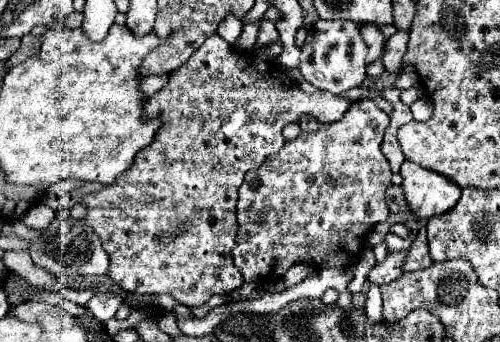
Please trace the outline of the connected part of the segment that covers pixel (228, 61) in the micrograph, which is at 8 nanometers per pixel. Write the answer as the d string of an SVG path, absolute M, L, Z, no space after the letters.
M221 36L207 38L203 42L203 46L189 58L189 62L185 62L181 68L177 68L169 76L169 82L159 92L155 92L153 98L149 98L145 102L145 116L149 116L149 118L161 118L161 122L163 122L163 126L157 130L155 140L147 148L143 148L143 150L137 152L133 164L113 184L105 186L103 190L99 190L95 194L89 194L89 196L85 196L81 200L87 206L87 216L85 216L87 224L101 238L103 250L109 254L109 270L107 270L107 274L125 292L133 292L133 294L171 294L183 306L201 306L211 296L215 296L215 294L229 294L231 290L239 288L243 284L243 280L241 280L241 274L237 272L237 268L233 264L231 250L233 250L235 236L237 236L237 210L235 210L235 204L237 204L237 192L239 192L239 186L243 182L243 176L247 174L247 170L259 168L261 162L267 158L267 154L275 154L275 152L279 152L283 148L285 142L283 142L281 130L287 124L297 122L305 114L309 114L315 120L325 122L325 124L337 122L337 120L343 118L343 114L347 112L347 108L351 106L351 102L353 100L343 98L343 96L335 96L331 92L325 92L325 94L303 94L303 90L297 86L297 82L293 82L291 78L287 78L271 62L267 62L267 60L263 60L259 56L247 58L247 62L243 62L241 60L241 52L233 50Z

